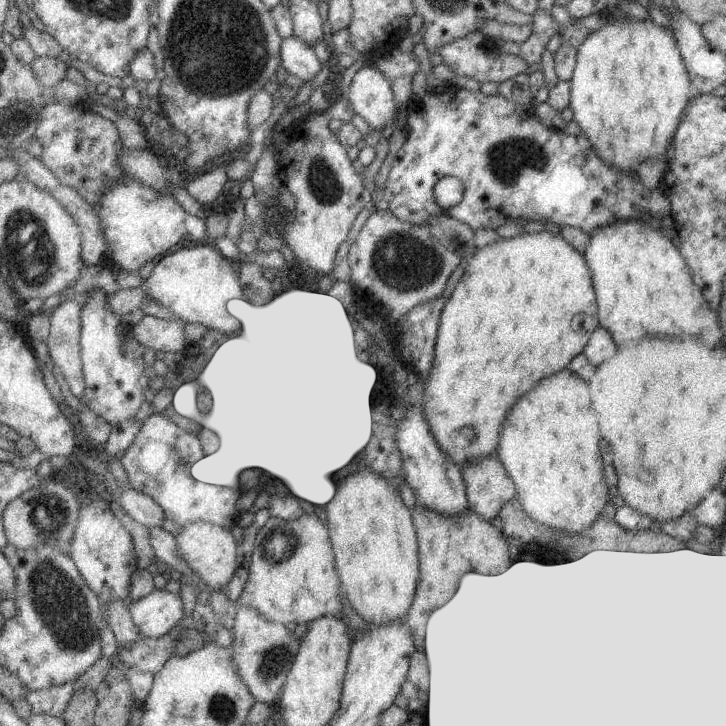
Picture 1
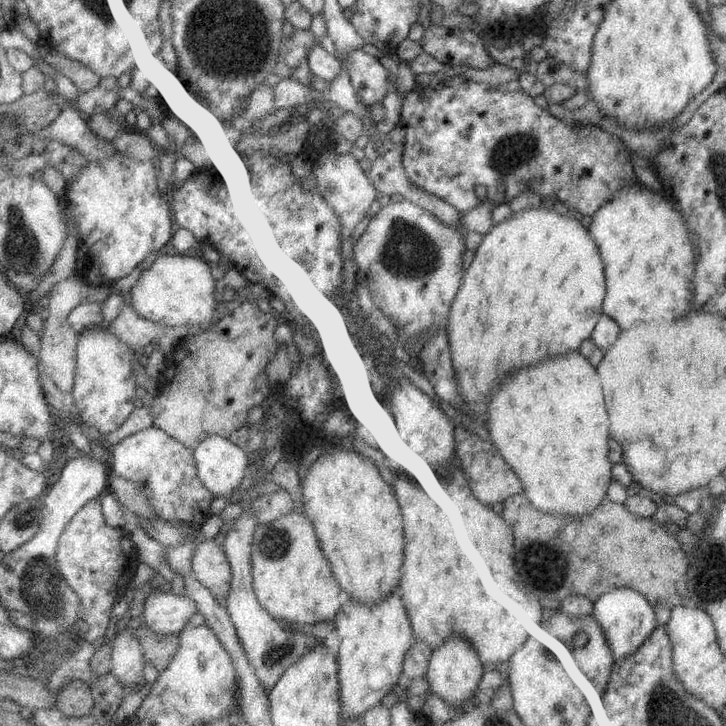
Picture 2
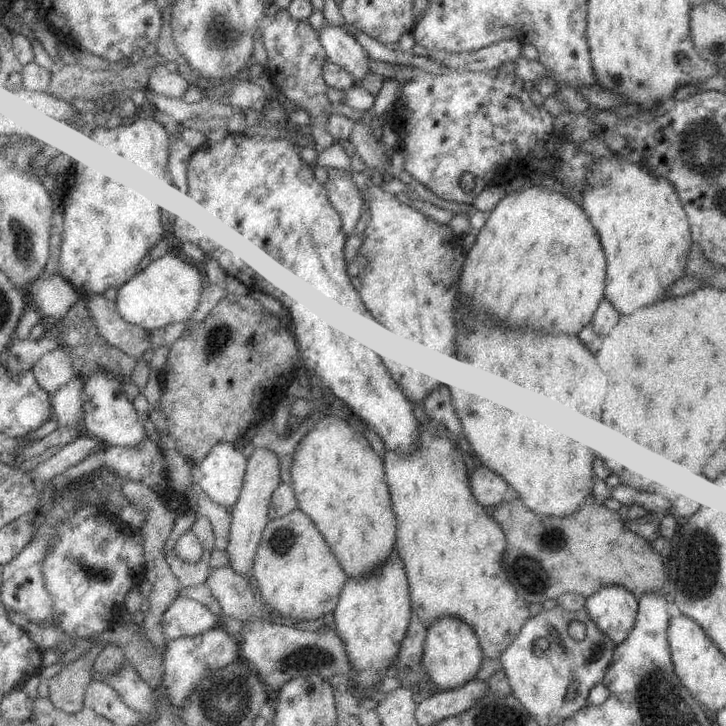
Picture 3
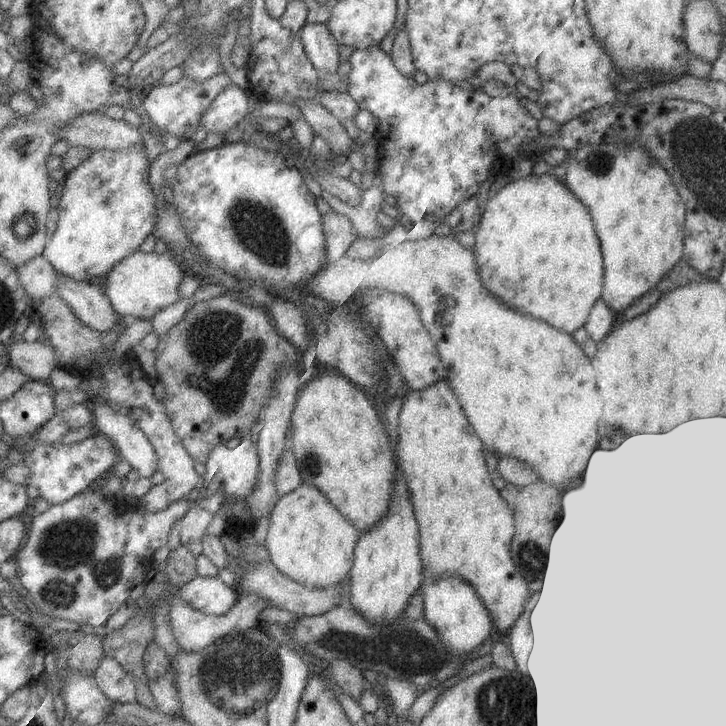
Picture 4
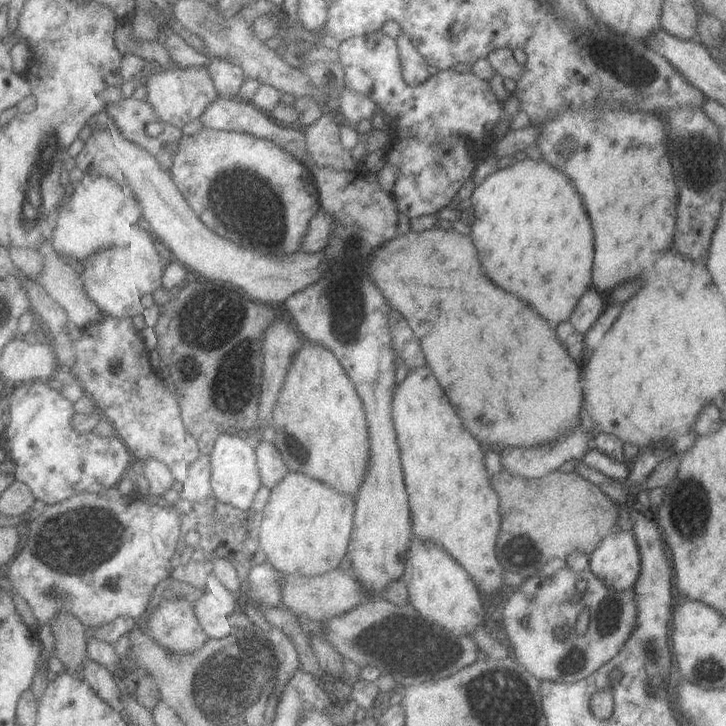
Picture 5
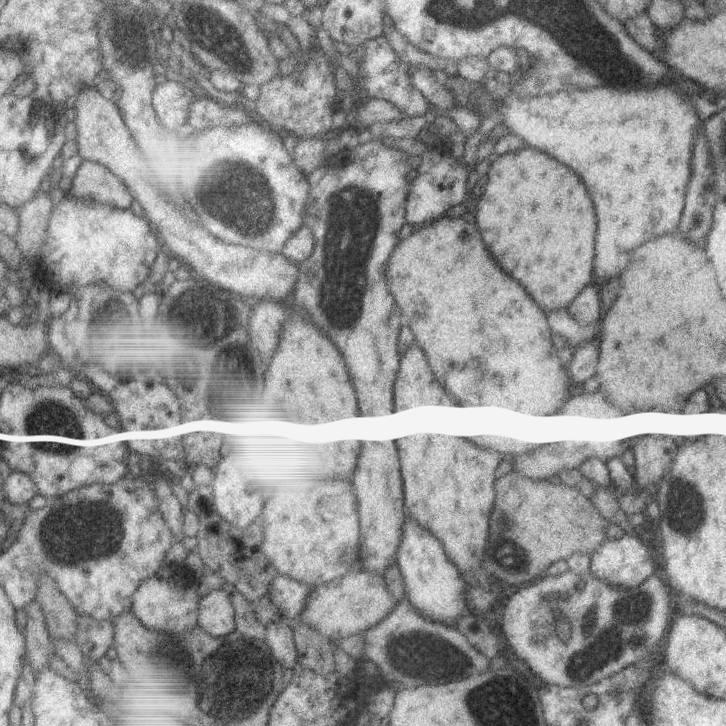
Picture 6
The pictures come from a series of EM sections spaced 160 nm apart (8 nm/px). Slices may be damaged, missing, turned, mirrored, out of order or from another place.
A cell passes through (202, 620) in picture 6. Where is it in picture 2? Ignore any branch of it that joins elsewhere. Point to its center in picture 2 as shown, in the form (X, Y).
(164, 612)

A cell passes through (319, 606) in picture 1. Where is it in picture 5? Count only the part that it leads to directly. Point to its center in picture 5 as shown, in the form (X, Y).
(305, 529)

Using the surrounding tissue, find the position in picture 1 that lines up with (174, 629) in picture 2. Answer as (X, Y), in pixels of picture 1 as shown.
(180, 625)

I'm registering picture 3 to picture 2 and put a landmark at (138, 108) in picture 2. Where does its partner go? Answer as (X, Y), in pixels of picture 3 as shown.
(149, 96)

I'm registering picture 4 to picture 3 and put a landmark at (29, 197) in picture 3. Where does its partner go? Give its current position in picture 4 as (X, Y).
(30, 193)

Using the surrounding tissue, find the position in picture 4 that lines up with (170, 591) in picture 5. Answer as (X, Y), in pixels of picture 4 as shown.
(173, 576)

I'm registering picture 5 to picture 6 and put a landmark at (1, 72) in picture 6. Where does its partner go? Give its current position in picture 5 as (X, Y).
(3, 89)

